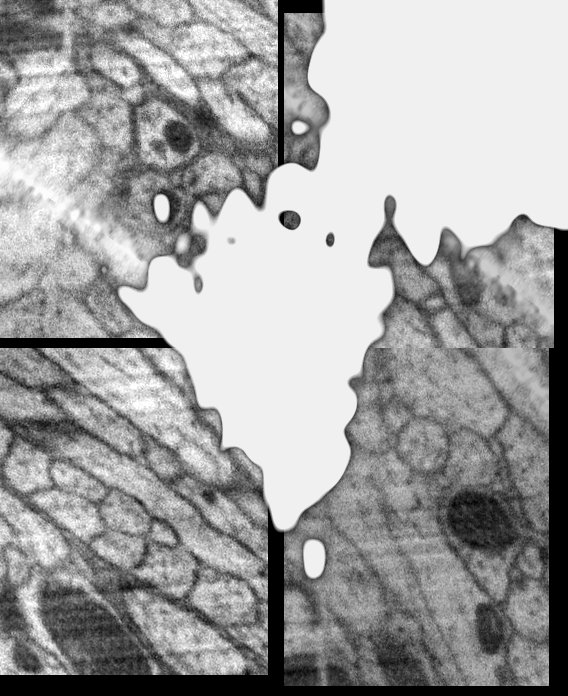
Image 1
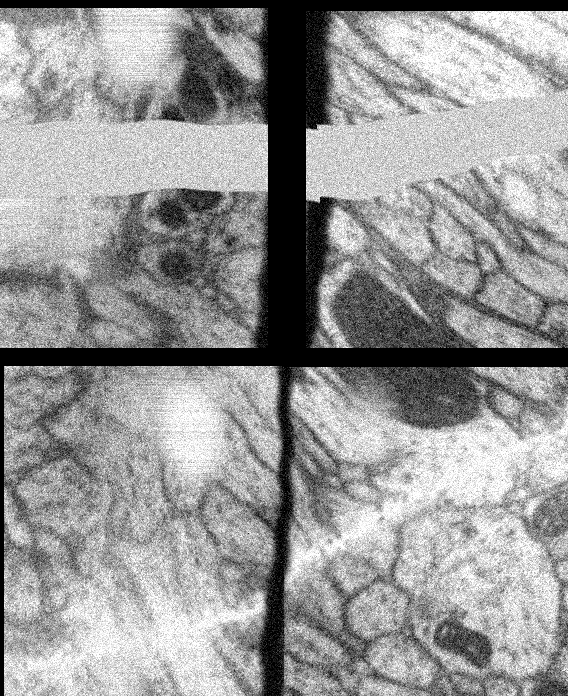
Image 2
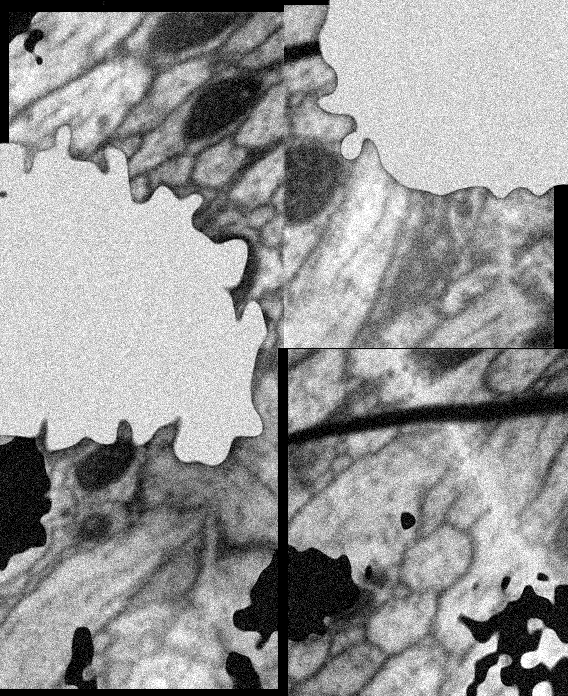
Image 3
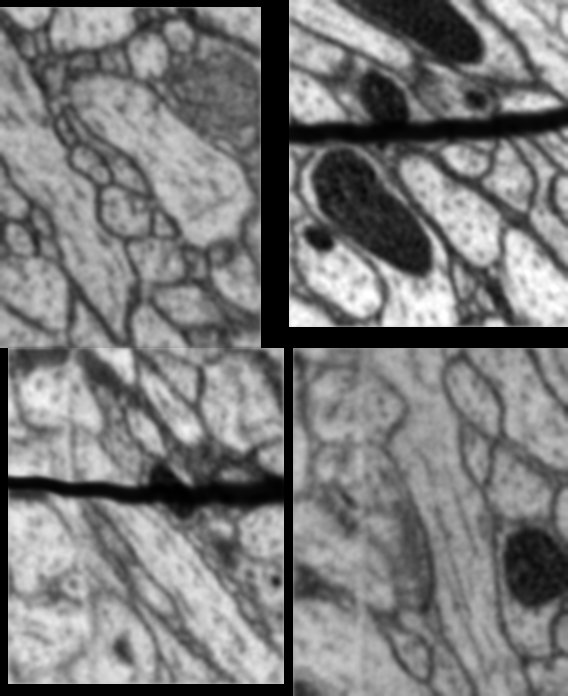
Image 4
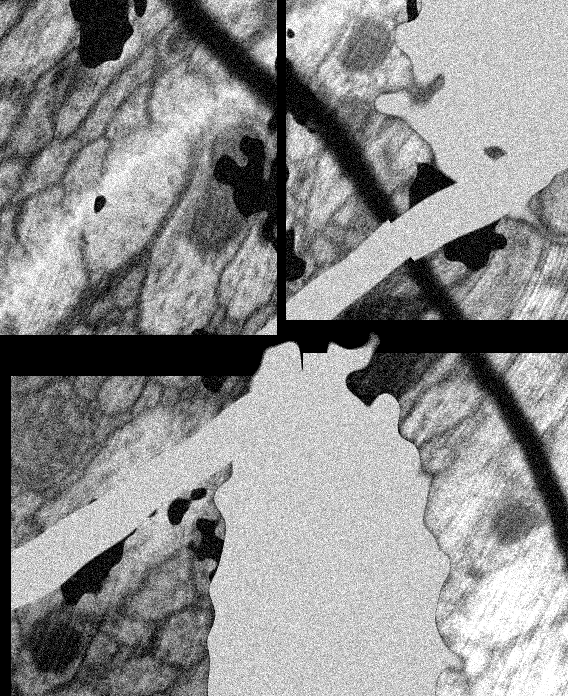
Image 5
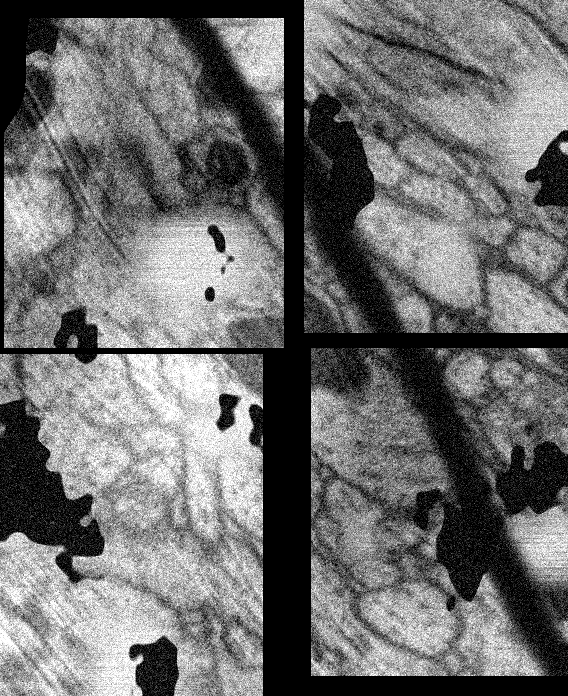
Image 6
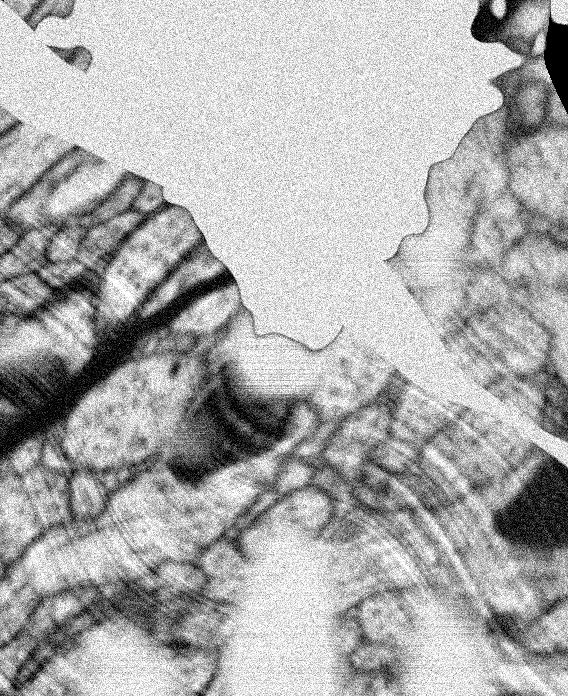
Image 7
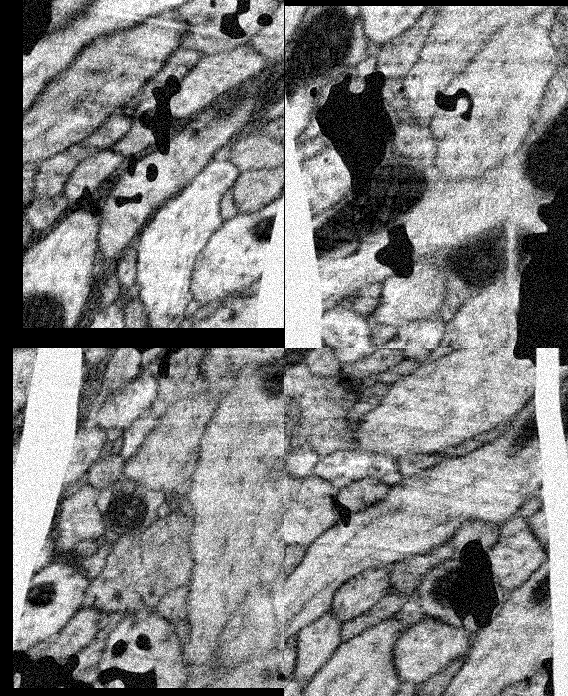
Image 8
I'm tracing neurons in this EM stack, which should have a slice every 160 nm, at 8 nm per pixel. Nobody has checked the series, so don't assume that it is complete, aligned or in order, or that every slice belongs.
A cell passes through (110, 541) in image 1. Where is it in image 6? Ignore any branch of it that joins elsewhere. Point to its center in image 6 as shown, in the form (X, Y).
(497, 231)

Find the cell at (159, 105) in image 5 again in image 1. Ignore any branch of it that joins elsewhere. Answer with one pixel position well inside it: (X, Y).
(25, 470)

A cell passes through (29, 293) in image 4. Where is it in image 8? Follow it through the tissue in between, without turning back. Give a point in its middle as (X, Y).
(424, 649)

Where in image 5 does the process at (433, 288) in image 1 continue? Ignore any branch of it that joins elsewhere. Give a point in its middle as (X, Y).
(141, 677)

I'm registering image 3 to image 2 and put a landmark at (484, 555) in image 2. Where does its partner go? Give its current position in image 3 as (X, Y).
(343, 525)

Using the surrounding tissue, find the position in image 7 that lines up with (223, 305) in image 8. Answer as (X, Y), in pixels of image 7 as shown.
(197, 332)

